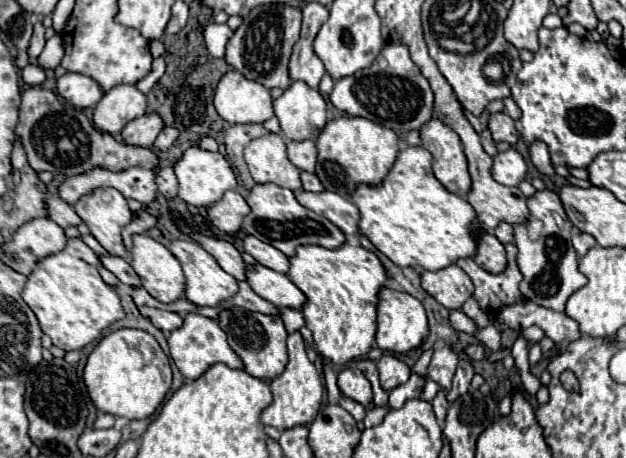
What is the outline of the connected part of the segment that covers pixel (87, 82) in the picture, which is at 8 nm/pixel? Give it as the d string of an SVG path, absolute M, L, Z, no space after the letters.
M64 73L58 79L58 93L76 109L94 107L104 95L102 87L92 77L82 73Z

